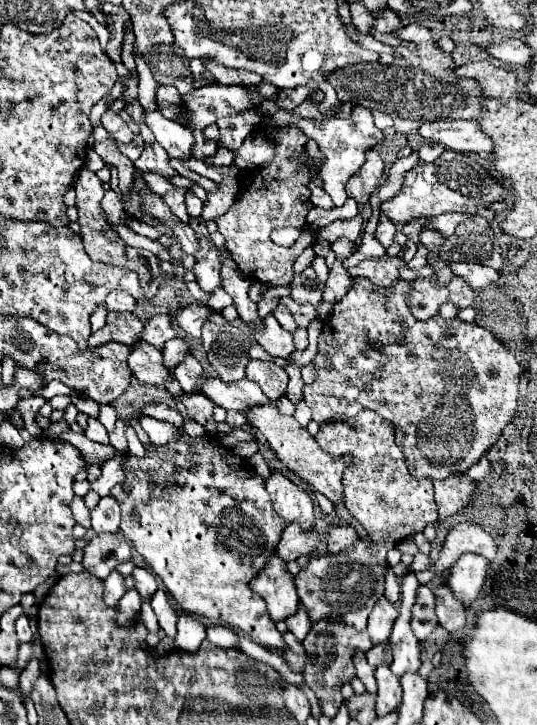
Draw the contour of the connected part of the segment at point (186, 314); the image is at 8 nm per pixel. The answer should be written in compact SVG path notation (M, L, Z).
M186 305L184 309L180 309L176 313L176 323L190 335L190 337L200 337L200 329L202 325L208 321L208 317L214 311L210 307L204 305Z

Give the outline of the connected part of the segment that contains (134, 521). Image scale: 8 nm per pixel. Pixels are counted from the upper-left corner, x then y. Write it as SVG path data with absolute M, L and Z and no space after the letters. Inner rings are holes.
M214 435L172 439L164 447L148 449L142 459L130 455L126 459L126 479L112 489L112 497L122 507L120 531L146 559L152 573L162 579L178 609L238 629L254 643L280 653L286 647L282 633L272 623L264 599L250 589L252 577L268 563L286 527L284 519L272 507L264 479L246 459L238 457L232 449L220 447Z

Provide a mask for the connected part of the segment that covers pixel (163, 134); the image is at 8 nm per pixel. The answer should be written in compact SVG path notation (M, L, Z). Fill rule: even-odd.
M144 113L144 123L152 129L156 141L166 149L170 157L190 159L194 147L192 129L180 125L178 121L170 121L160 113Z

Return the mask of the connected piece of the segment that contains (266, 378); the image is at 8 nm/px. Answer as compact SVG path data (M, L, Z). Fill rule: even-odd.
M250 361L246 367L246 377L256 381L270 399L284 395L288 385L286 371L272 361Z

